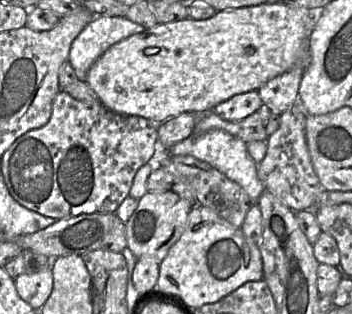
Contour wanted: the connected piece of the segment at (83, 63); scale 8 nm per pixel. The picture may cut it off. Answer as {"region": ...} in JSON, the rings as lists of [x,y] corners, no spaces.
{"region":[[[95,16],[74,39],[69,51],[68,61],[78,80],[85,81],[90,67],[109,47],[145,30],[126,17]]]}

